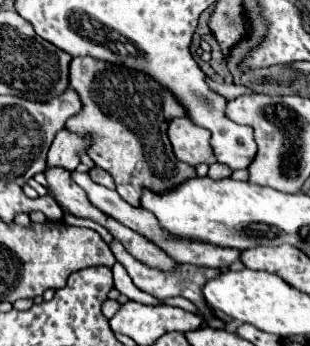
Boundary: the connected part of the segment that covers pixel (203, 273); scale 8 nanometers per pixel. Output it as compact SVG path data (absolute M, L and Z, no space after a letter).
M112 241L112 243L110 243L110 249L112 249L116 261L124 265L124 269L128 271L130 279L134 281L134 285L136 285L138 289L142 289L142 291L146 291L146 293L150 293L150 295L156 295L158 299L168 299L168 297L174 297L174 295L180 295L180 297L182 297L182 295L184 295L184 297L190 299L190 301L192 301L192 303L194 303L204 315L210 313L208 307L206 307L206 303L204 303L204 297L202 297L202 285L204 285L206 281L214 279L216 275L220 275L218 269L210 269L210 267L198 267L198 265L182 263L182 265L176 265L172 271L160 271L160 269L148 267L148 265L140 263L138 259L134 259L134 257L122 247L120 241Z

